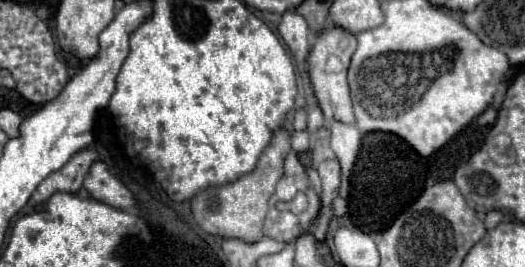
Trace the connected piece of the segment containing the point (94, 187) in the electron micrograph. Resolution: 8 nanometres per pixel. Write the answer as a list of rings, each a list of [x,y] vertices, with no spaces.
[[[94,162],[90,172],[84,178],[84,188],[90,194],[90,198],[100,200],[112,208],[130,208],[134,206],[132,192],[114,178],[104,162]]]

